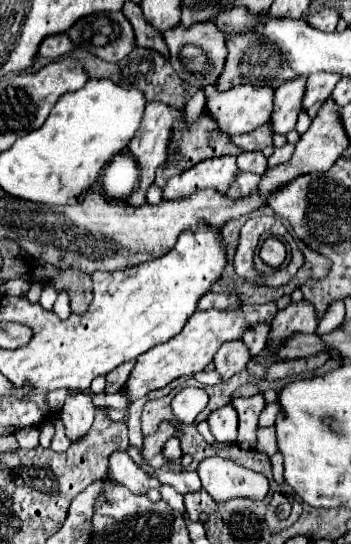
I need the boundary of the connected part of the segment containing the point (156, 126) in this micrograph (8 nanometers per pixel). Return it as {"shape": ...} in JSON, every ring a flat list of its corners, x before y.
{"shape":[[150,102,148,104,146,116,144,116,144,124,140,126,140,132,136,132,136,136,128,144,128,150,132,152,132,156,138,162,138,168,140,168,140,186,126,200,130,206,146,204,146,192,154,184,156,168,160,168,166,162,168,146,170,146,170,140,172,140,172,128,174,128,174,122,180,120,180,118,182,118,182,108,176,108,176,106,170,106,170,104,162,104,162,102]]}

